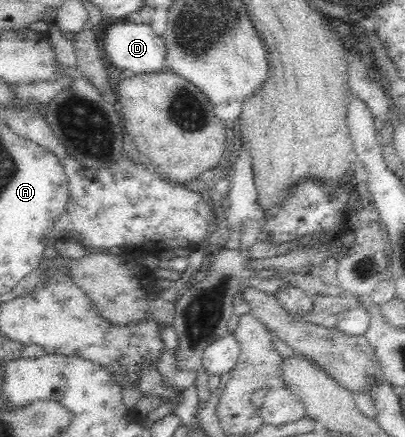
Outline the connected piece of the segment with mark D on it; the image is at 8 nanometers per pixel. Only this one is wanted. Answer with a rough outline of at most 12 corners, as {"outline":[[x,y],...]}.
{"outline":[[111,21],[112,70],[162,72],[164,39],[151,25]]}

